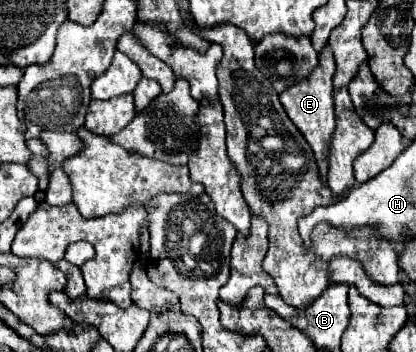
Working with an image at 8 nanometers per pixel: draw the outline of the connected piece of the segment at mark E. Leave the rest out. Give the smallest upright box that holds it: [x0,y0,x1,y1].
[279,46,335,182]

